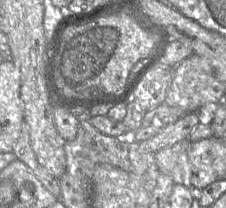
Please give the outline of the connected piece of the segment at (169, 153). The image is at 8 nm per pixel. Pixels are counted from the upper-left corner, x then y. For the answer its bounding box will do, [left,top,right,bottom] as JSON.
[155,139,191,187]

